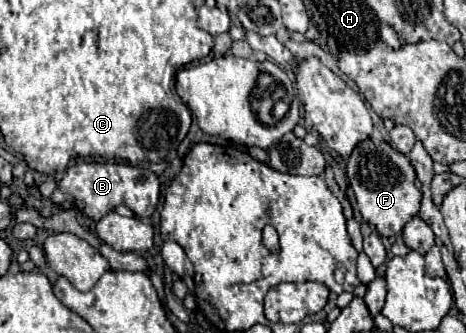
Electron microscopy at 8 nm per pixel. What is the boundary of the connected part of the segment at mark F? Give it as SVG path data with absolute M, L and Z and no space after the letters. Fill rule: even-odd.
M371 139L359 141L347 159L347 177L355 191L361 217L373 225L379 235L393 237L401 233L405 223L419 213L423 193L415 185L415 169L409 157L399 153L391 143L373 143Z

